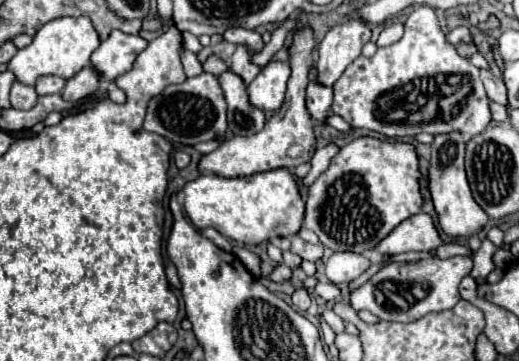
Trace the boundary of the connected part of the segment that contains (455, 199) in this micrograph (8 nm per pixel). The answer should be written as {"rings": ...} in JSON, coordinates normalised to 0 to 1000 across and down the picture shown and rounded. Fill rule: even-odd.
{"rings":[[[886,366],[848,371],[836,382],[832,443],[825,465],[825,521],[832,537],[836,582],[844,593],[844,620],[855,648],[882,665],[925,643],[940,615],[940,593],[909,548],[898,476],[894,476],[894,416],[898,416],[898,393]]]}

